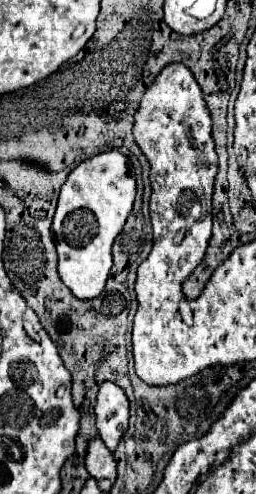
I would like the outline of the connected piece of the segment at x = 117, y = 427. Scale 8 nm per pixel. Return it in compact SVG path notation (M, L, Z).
M103 381L95 403L95 423L99 427L99 437L105 441L109 451L117 447L121 435L127 431L127 421L129 401L123 389L111 381Z

